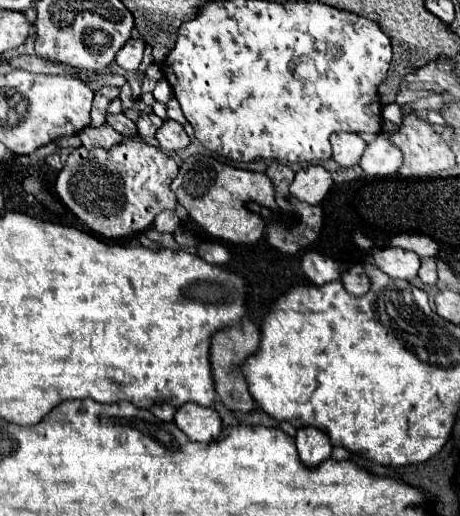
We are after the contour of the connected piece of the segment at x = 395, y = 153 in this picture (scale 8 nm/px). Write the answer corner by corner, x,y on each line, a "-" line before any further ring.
382,132
372,140
360,156
360,168
368,176
390,176
402,166
402,152
388,142
390,134

